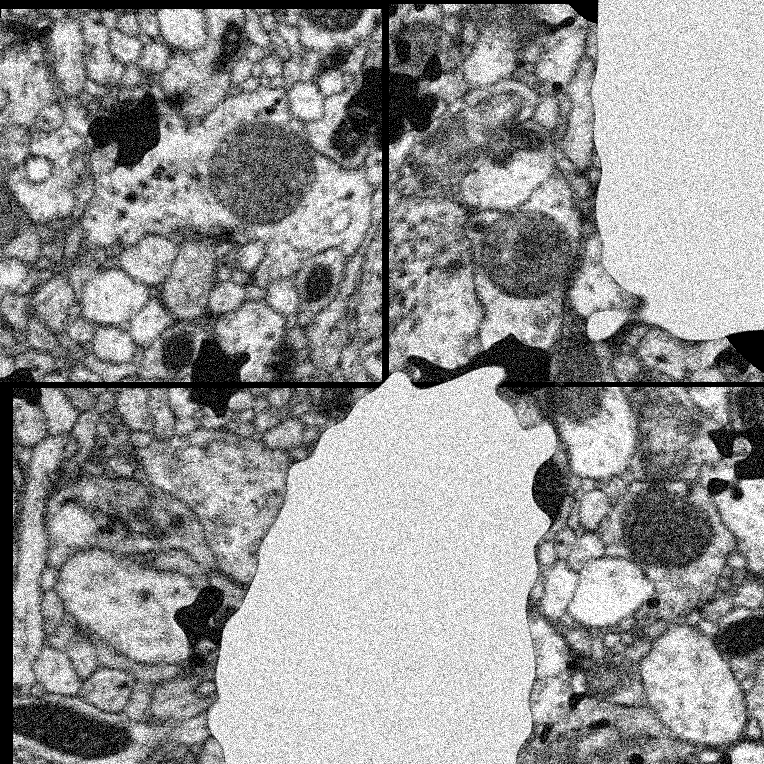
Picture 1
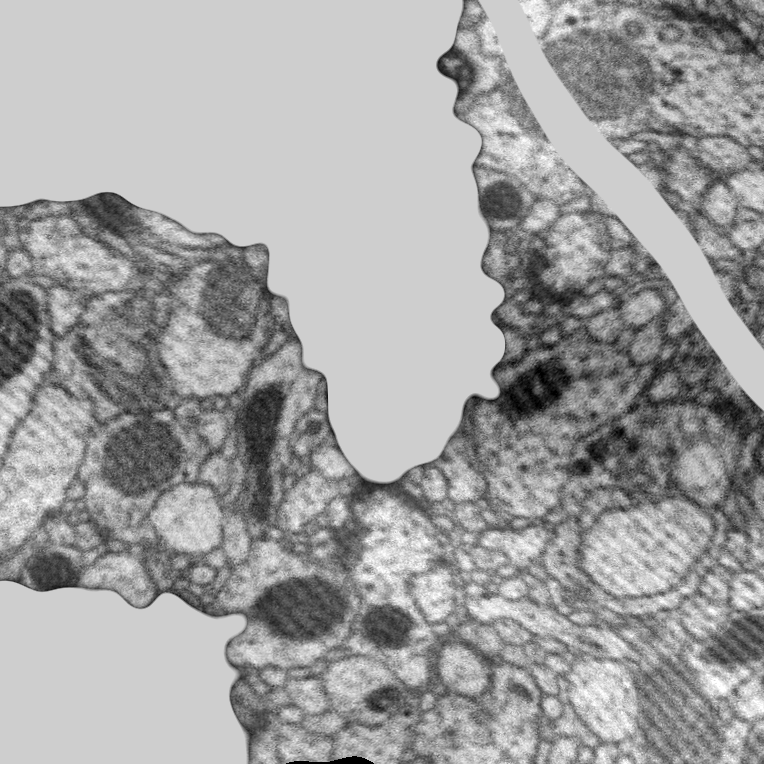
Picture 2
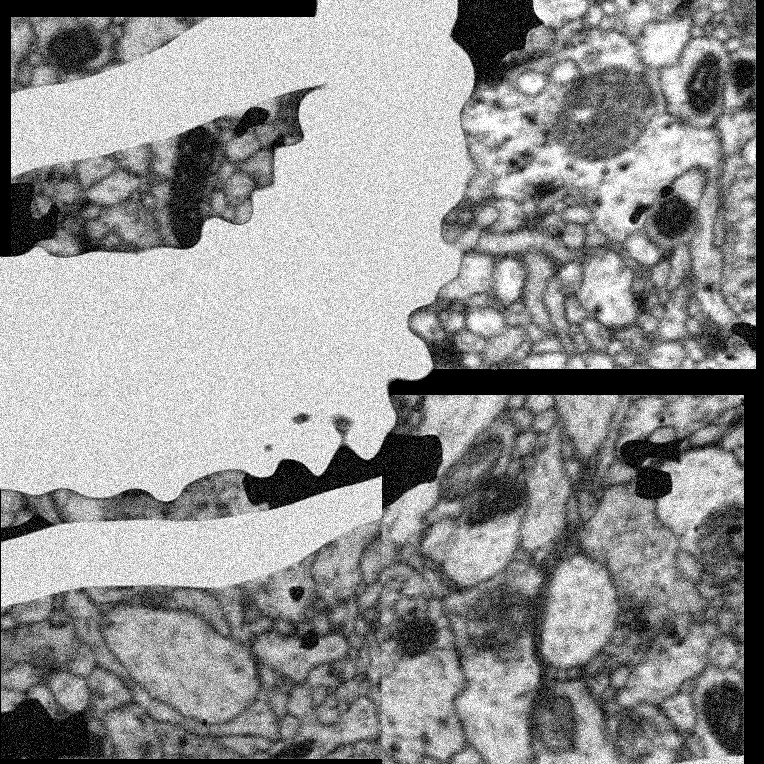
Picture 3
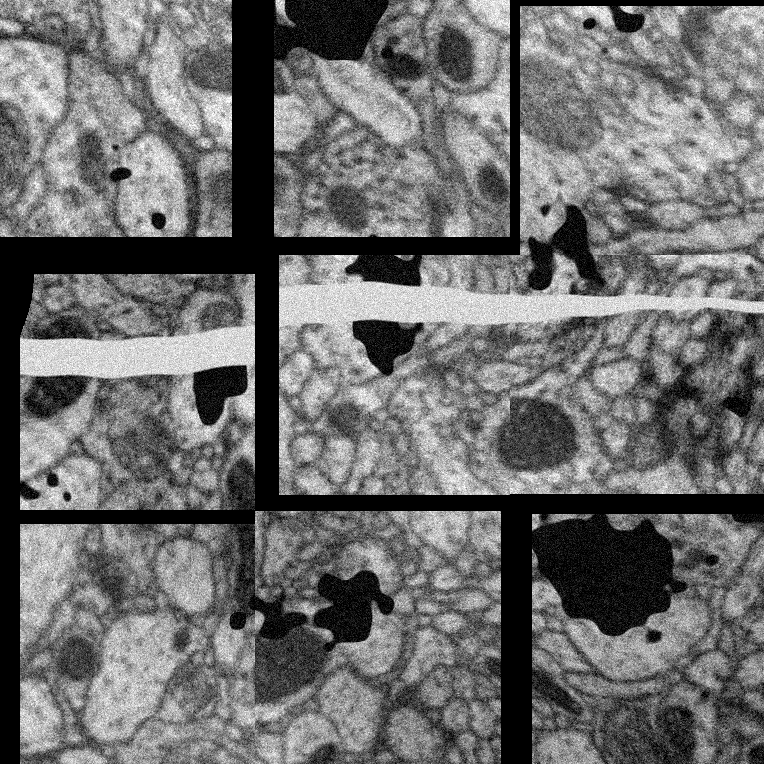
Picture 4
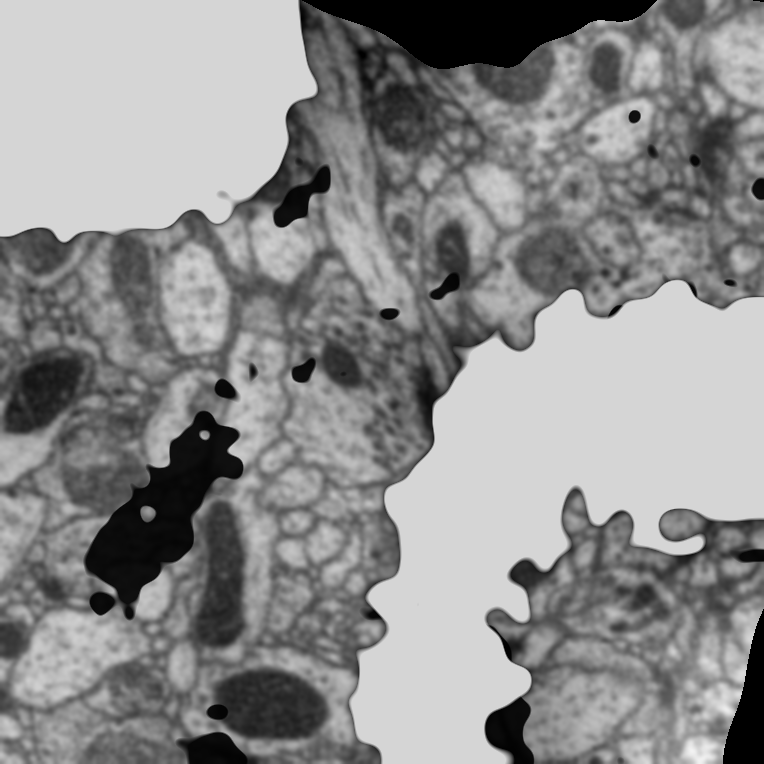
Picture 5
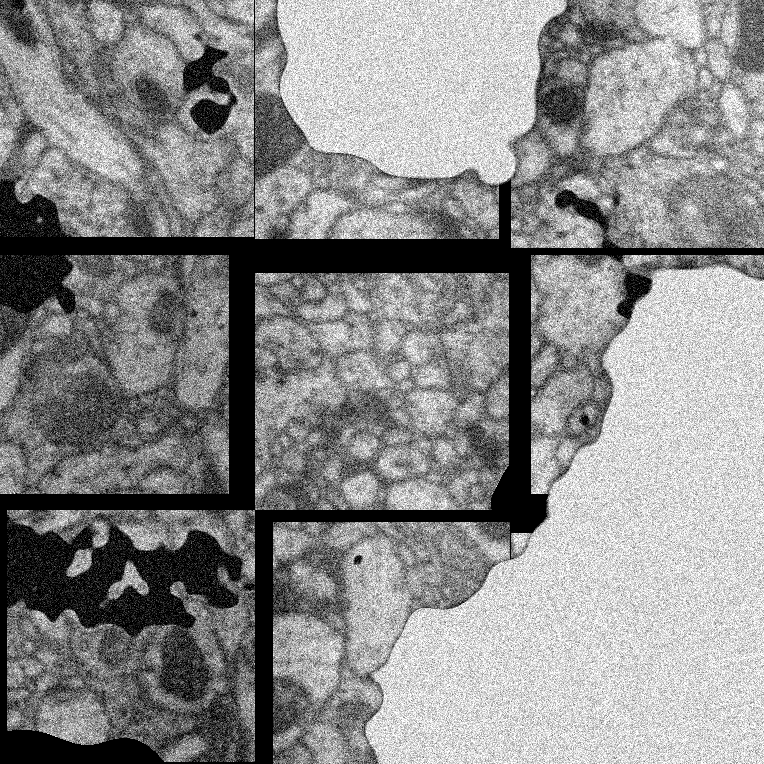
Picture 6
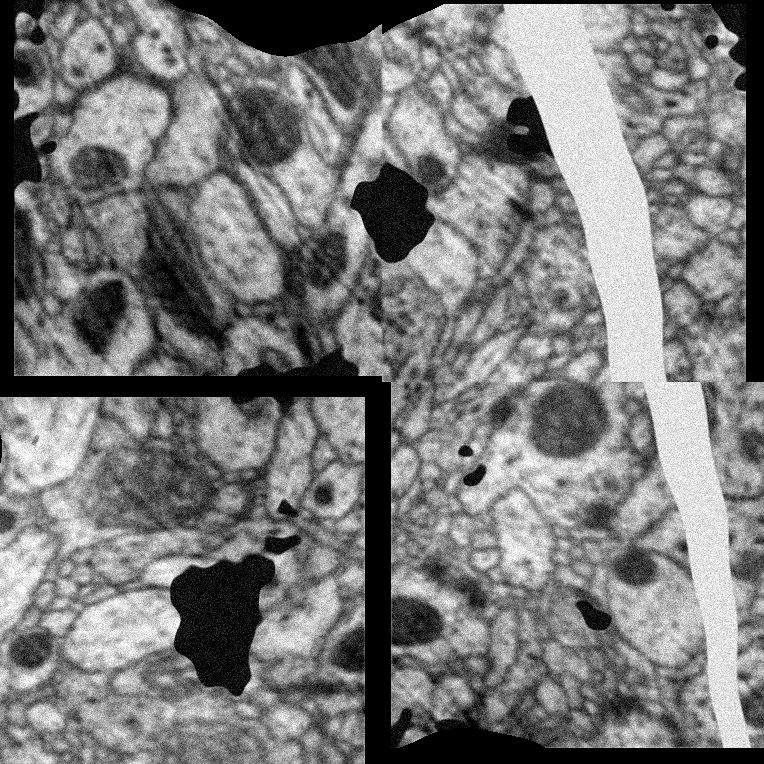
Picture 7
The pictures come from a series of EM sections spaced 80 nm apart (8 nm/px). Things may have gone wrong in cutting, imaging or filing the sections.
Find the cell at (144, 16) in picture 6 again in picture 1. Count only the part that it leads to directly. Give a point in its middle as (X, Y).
(305, 99)

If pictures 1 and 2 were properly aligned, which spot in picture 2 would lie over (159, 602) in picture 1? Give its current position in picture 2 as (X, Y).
(632, 536)

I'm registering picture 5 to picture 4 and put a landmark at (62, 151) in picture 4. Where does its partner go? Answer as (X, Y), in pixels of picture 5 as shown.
(102, 256)

